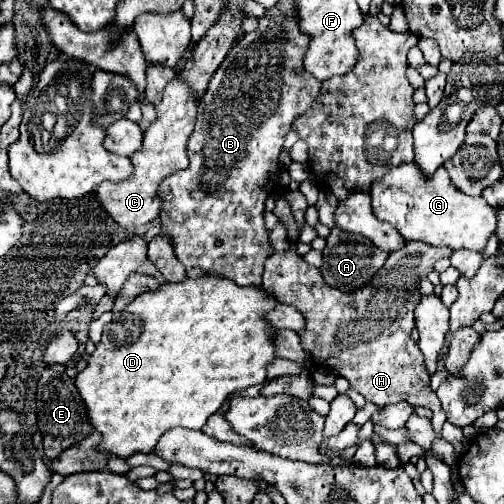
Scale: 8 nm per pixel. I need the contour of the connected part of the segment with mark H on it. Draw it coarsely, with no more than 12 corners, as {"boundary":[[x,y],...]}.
{"boundary":[[407,242],[343,294],[289,248],[263,288],[367,402],[445,412],[411,338],[419,280],[451,248]]}

